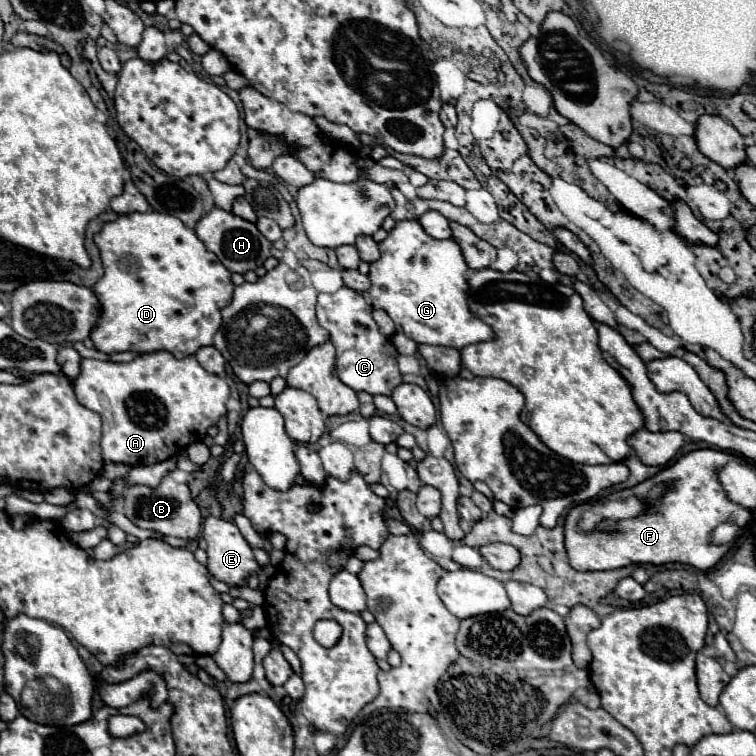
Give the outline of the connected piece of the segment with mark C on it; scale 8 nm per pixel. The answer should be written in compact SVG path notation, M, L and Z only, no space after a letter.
M340 288L334 294L320 294L318 304L316 304L316 316L318 316L318 324L330 332L330 340L336 346L336 372L338 372L338 378L346 386L350 386L356 392L368 392L372 396L376 396L376 394L390 396L392 390L398 384L402 384L402 374L400 374L398 362L396 362L398 352L396 352L392 340L388 340L386 336L380 334L376 322L372 318L372 308L360 292L354 292L350 288Z

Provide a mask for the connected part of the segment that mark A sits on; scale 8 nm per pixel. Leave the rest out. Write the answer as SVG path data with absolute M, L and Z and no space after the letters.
M170 352L140 354L128 364L86 358L82 360L80 376L74 380L74 392L76 392L76 400L82 406L98 412L102 418L104 462L122 462L128 466L162 462L176 456L190 444L202 442L206 430L226 414L226 400L230 396L230 388L226 380L206 372L194 356L186 356L178 360Z

